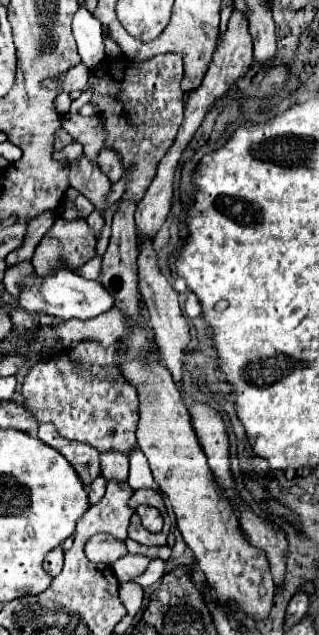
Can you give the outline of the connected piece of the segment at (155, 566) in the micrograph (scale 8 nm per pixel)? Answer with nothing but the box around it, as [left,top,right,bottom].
[133,560,167,588]

